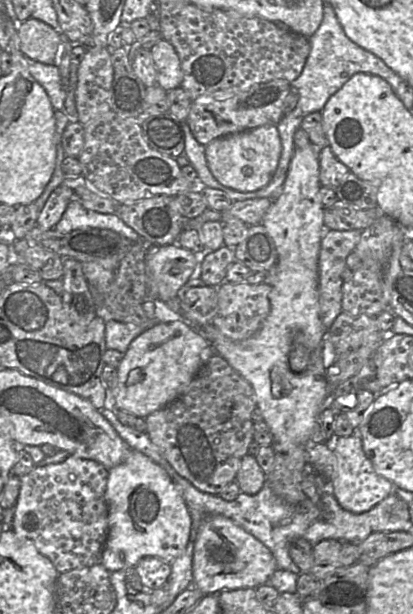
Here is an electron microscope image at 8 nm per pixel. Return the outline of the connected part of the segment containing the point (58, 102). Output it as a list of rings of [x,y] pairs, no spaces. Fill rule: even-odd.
[[[29,58],[26,62],[32,77],[45,89],[54,110],[64,110],[67,89],[62,84],[57,65],[44,64]]]

